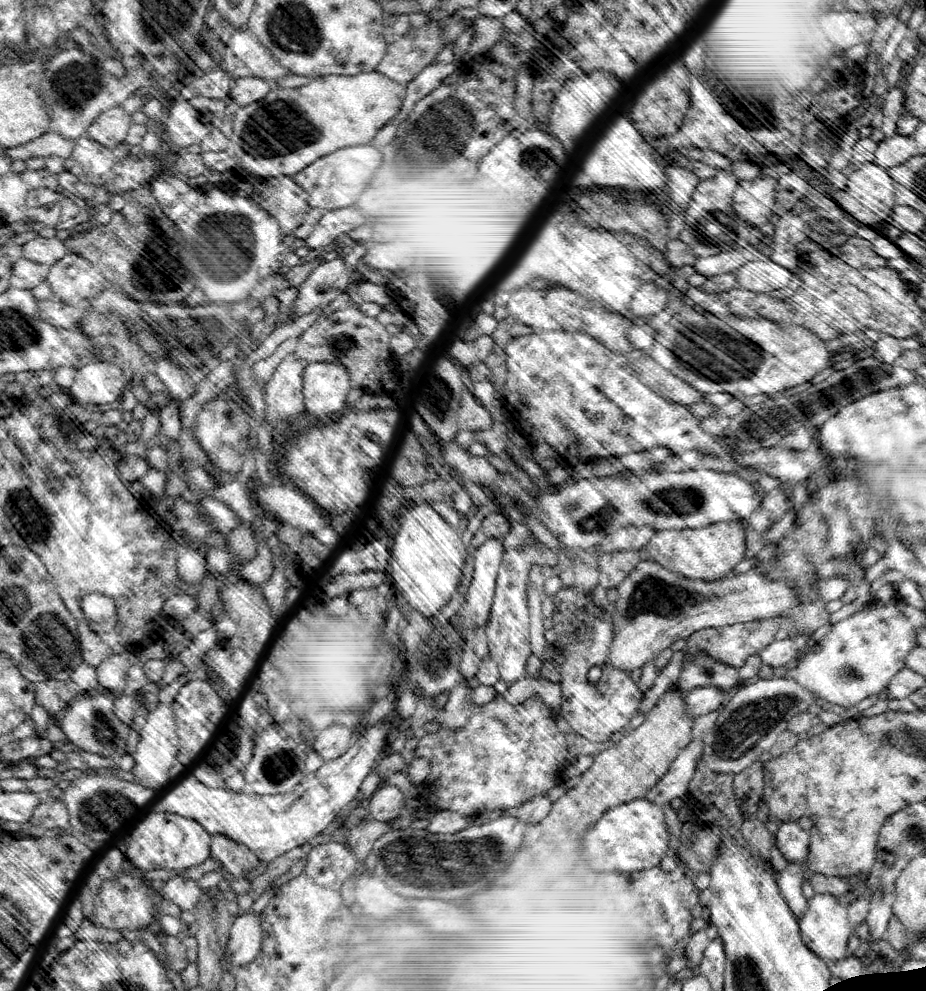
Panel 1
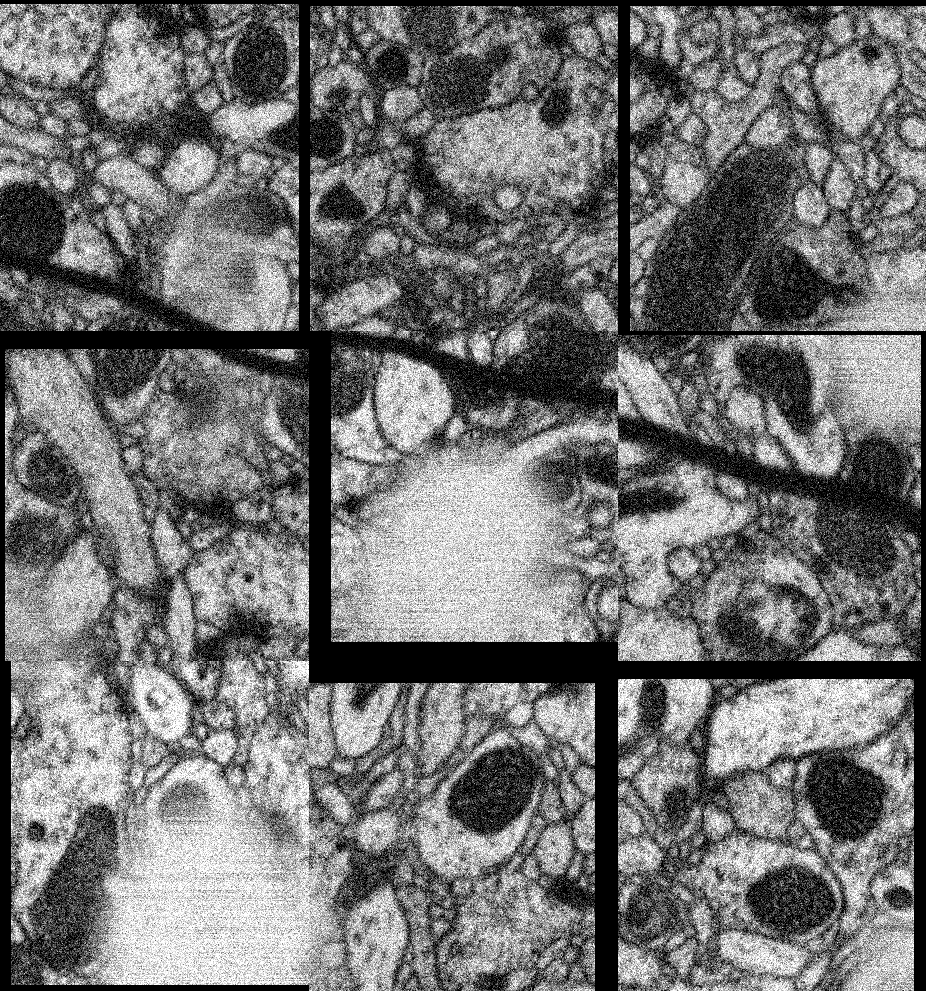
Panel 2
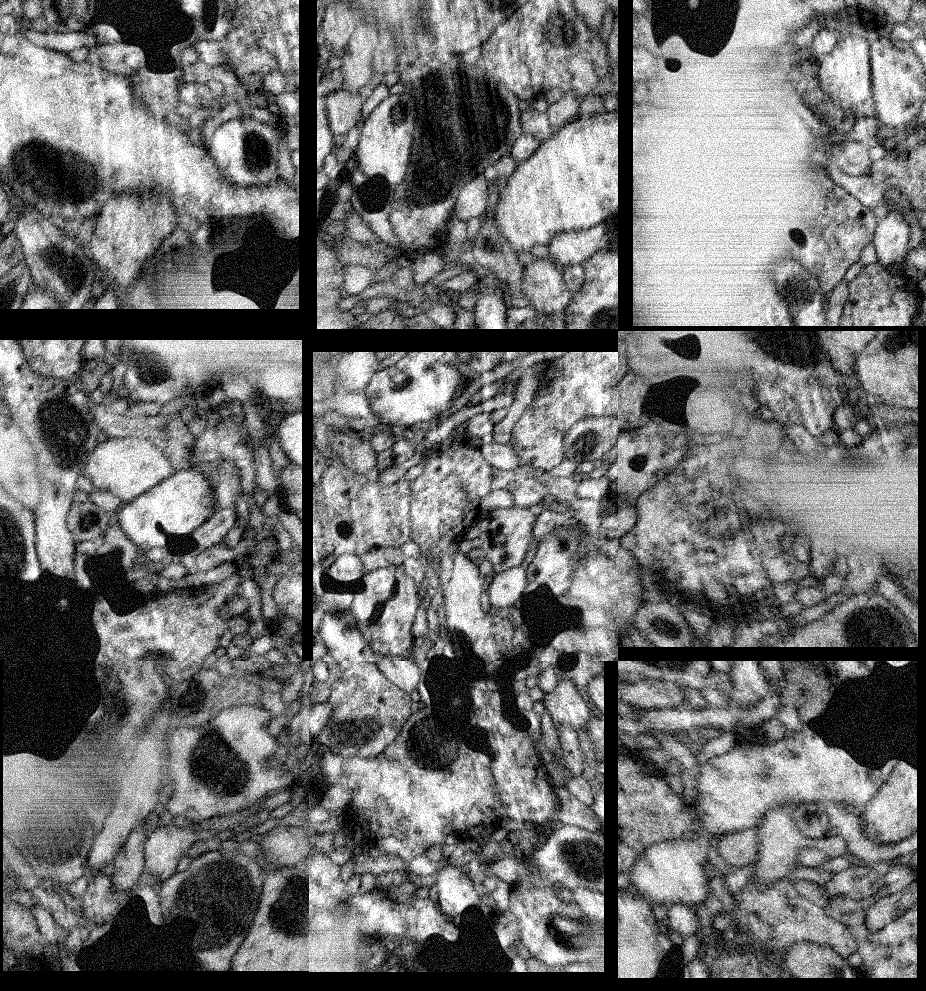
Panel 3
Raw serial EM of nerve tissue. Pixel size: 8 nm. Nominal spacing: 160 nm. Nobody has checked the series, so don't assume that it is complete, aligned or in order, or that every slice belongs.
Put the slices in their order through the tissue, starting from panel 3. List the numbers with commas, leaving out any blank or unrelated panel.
3, 1, 2

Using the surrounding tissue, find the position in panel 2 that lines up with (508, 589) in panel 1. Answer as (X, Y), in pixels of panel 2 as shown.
(372, 486)

